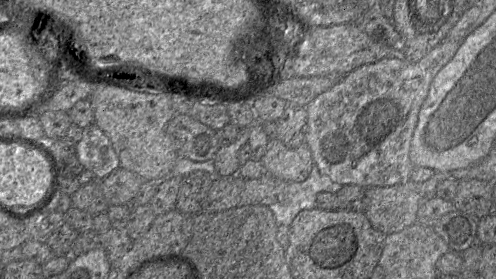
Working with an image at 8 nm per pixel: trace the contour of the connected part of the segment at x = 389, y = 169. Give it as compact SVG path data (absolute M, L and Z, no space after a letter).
M444 40L415 63L410 63L405 58L388 57L361 65L306 105L304 142L309 146L313 164L317 165L320 173L342 186L355 184L364 188L411 181L414 166L409 153L420 108L428 95L432 80L454 57L461 44L462 41Z

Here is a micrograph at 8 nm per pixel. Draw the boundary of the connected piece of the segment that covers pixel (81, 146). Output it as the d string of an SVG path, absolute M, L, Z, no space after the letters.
M91 124L83 128L82 137L76 143L76 156L82 166L91 170L100 180L120 167L120 160L109 137L96 124Z

